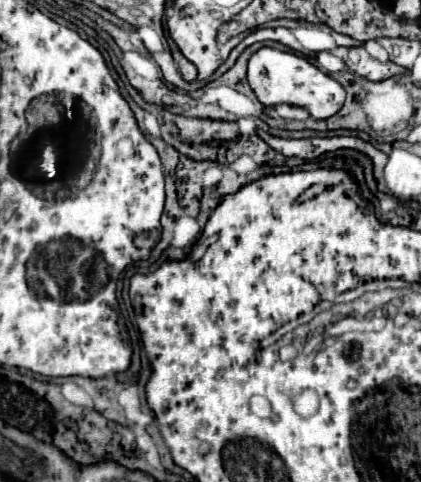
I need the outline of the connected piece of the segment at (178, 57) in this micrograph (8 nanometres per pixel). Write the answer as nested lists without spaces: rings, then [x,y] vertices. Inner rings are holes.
[[[165,29],[165,37],[167,39],[167,43],[172,55],[172,58],[174,58],[174,62],[178,64],[178,70],[180,70],[180,74],[182,74],[182,78],[186,80],[186,82],[192,82],[192,80],[196,80],[196,66],[192,64],[192,62],[188,62],[184,56],[182,56],[182,52],[178,50],[178,46],[172,42],[172,39],[170,38],[167,29]]]

